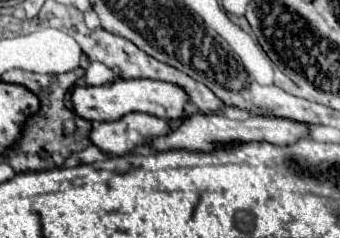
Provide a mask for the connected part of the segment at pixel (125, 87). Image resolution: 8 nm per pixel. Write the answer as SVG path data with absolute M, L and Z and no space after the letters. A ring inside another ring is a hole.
M120 79L102 87L76 85L72 89L72 109L78 117L86 121L116 121L132 111L142 111L148 115L156 115L160 119L178 119L182 117L184 103L188 101L186 93L172 83L154 81L154 79Z

